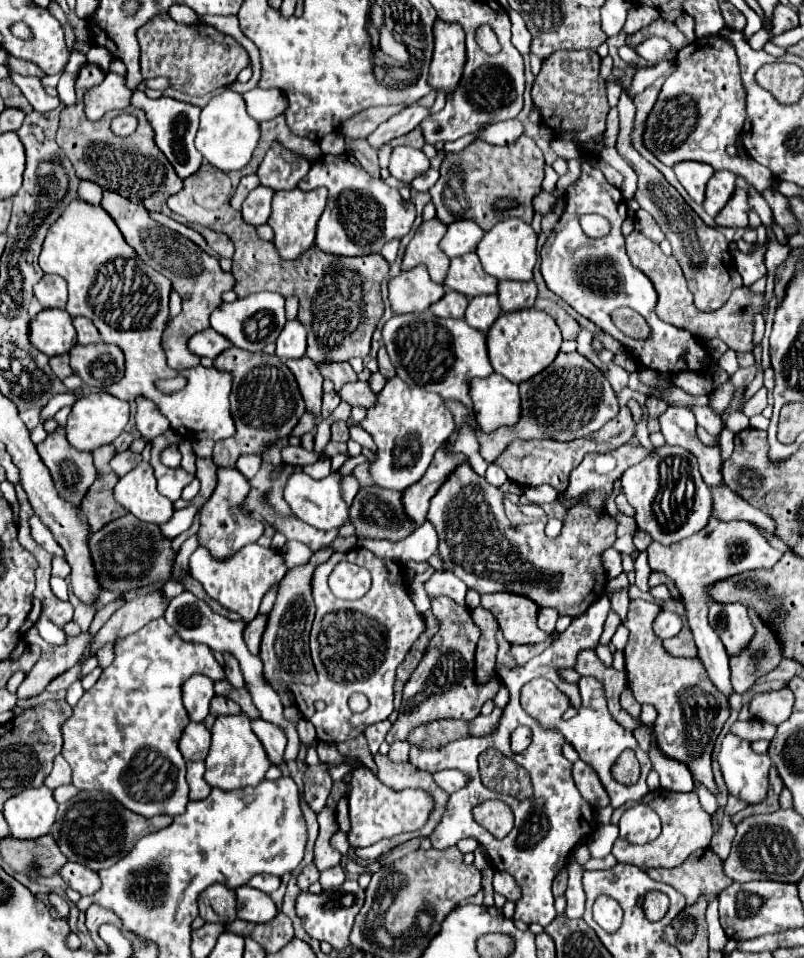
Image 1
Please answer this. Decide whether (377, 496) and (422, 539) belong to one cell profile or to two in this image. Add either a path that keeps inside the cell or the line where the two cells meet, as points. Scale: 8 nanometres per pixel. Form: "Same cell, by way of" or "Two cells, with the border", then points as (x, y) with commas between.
Two cells, with the border (358, 539), (370, 538), (373, 540), (388, 540), (391, 542), (398, 542), (408, 537), (408, 535), (413, 534), (415, 528)

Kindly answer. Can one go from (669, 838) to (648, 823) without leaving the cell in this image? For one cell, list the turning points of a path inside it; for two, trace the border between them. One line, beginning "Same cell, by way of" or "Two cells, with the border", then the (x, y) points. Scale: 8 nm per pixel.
Two cells, with the border (619, 838), (625, 839), (633, 843), (633, 845), (646, 845), (646, 843), (651, 843), (660, 836), (661, 819), (659, 815), (655, 809), (641, 802)

